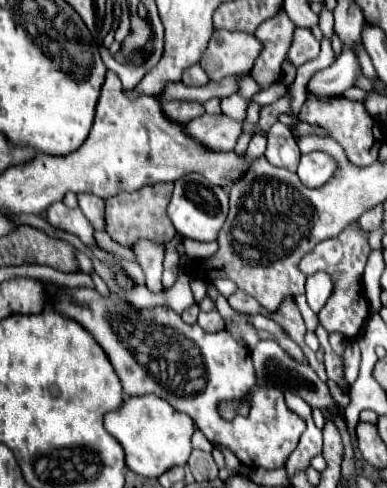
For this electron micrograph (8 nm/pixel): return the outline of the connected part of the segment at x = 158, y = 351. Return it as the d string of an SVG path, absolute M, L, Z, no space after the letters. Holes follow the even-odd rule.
M57 289L55 291L55 311L75 319L81 323L103 347L107 353L121 385L127 395L147 395L153 393L171 407L175 407L181 413L187 413L193 423L203 431L203 435L215 445L215 447L227 447L231 453L237 455L237 459L249 467L263 467L263 469L279 469L285 465L289 455L295 451L301 433L305 431L305 419L301 419L297 413L293 413L283 399L283 393L277 389L263 389L257 387L257 375L253 371L249 349L245 353L245 347L227 331L207 333L199 325L187 325L183 319L169 307L153 307L153 309L131 309L127 303L123 303L117 295L111 293L109 299L103 299L95 289ZM233 399L233 401L249 401L251 411L247 417L237 415L233 421L225 421L217 413L217 403Z

